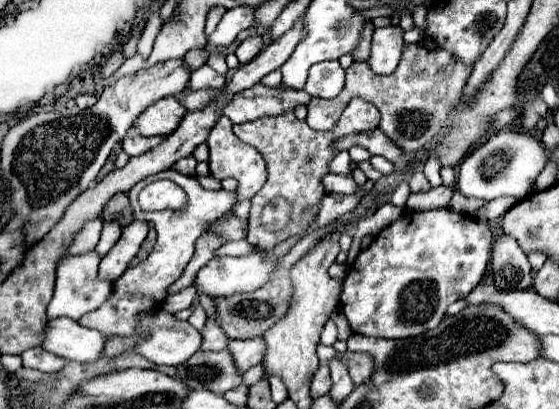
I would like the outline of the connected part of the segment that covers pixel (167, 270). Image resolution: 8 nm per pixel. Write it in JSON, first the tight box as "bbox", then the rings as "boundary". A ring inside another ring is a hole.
{"bbox":[80,169,236,337],"boundary":[[[166,169],[162,173],[144,177],[142,181],[138,181],[128,191],[128,197],[130,197],[130,205],[132,205],[132,211],[134,211],[134,219],[136,221],[152,221],[156,231],[158,231],[158,239],[156,239],[156,245],[154,245],[152,253],[144,261],[140,261],[136,267],[130,267],[114,283],[112,295],[106,299],[106,303],[82,317],[80,325],[88,327],[88,329],[96,329],[96,331],[104,333],[106,337],[114,337],[114,335],[130,337],[136,331],[138,323],[140,323],[138,317],[142,317],[142,313],[154,311],[154,307],[156,309],[160,307],[160,303],[168,295],[168,287],[182,275],[184,267],[192,259],[196,239],[202,237],[206,225],[212,219],[222,217],[224,213],[228,213],[236,205],[236,191],[224,191],[224,189],[220,189],[220,191],[206,191],[206,189],[200,187],[196,177],[182,175],[182,173],[174,171],[174,169]],[[158,179],[172,179],[174,183],[178,183],[186,191],[186,207],[184,209],[180,209],[180,211],[156,211],[156,213],[140,211],[140,205],[138,205],[140,189],[144,185],[152,183],[152,181],[158,181]]]}

